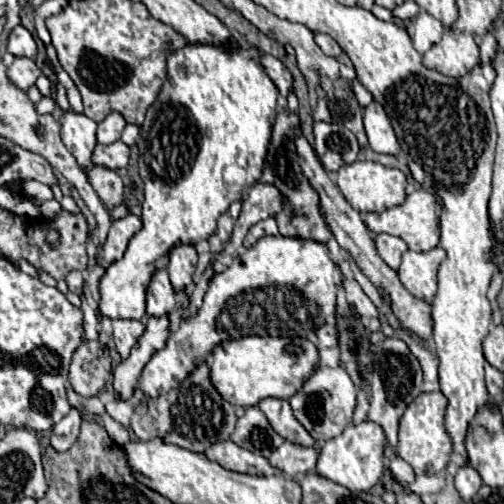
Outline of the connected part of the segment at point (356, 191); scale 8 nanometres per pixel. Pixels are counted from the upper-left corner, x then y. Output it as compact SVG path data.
M356 160L350 166L342 166L342 170L336 172L336 186L344 194L344 198L350 202L350 206L358 212L384 212L388 208L400 206L406 200L406 188L408 178L398 168L388 168L378 162L362 162Z

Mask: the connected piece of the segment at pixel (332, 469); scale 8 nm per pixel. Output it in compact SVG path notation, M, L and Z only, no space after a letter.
M364 420L360 424L348 424L338 438L328 440L320 448L318 456L318 474L338 482L342 486L350 486L350 490L370 490L376 486L384 474L384 448L386 448L386 434L380 424L372 420Z

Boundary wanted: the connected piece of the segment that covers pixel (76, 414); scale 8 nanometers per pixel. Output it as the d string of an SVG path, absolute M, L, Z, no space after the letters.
M70 408L68 416L64 416L54 428L52 428L52 438L50 438L50 444L56 448L56 450L68 450L78 434L80 434L80 410L78 408Z

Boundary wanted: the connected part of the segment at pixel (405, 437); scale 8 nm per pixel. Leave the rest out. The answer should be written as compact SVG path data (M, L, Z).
M442 392L432 394L420 394L414 398L414 402L408 404L404 416L400 418L400 430L398 430L398 446L396 452L402 460L406 460L416 474L438 474L446 468L450 462L452 442L444 430L444 412L446 412L446 398Z

